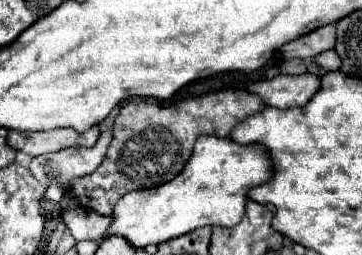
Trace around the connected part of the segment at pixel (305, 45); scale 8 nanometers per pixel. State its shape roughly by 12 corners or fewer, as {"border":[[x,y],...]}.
{"border":[[335,23],[281,47],[285,59],[313,59],[335,47]]}

